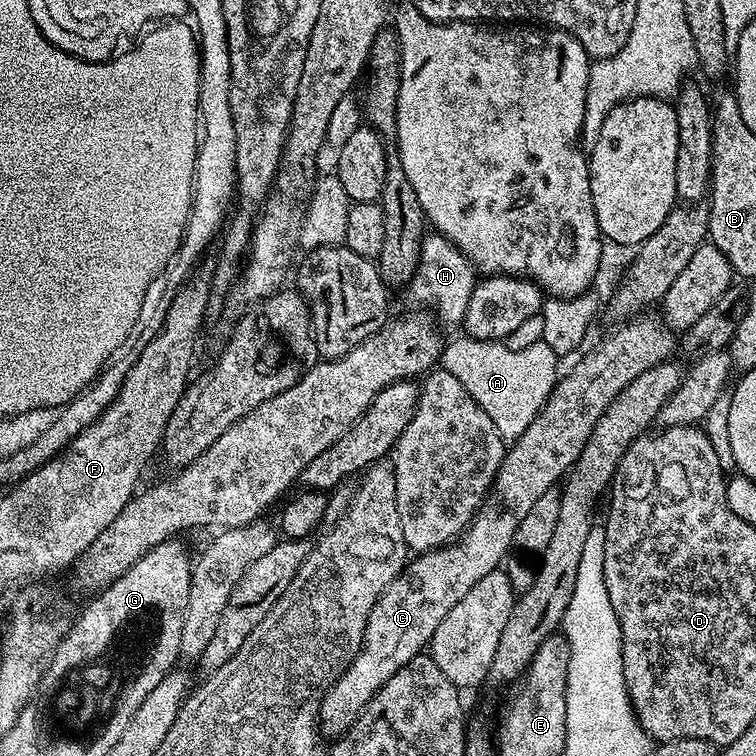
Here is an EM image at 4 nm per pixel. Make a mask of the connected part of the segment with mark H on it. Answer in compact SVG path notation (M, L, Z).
M428 234L425 235L420 247L420 265L408 281L406 291L408 291L408 300L412 306L430 306L441 325L460 326L464 323L466 308L470 306L470 296L477 283L478 273L469 260L446 237Z

